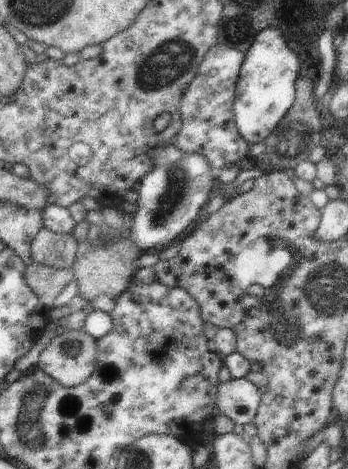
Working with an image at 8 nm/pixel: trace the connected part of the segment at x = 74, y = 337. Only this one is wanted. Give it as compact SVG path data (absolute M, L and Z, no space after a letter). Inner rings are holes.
M83 329L64 332L62 335L54 337L47 344L35 367L40 368L46 375L53 377L60 386L73 388L81 383L86 383L88 377L94 373L96 359L98 359L96 340Z

